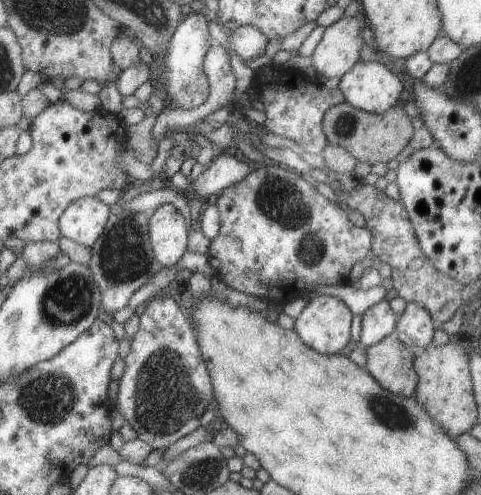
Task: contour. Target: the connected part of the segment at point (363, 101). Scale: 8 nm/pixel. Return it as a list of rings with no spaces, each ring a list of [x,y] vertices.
[[[359,61],[341,77],[339,90],[351,106],[384,114],[396,106],[405,89],[399,76],[382,62]]]

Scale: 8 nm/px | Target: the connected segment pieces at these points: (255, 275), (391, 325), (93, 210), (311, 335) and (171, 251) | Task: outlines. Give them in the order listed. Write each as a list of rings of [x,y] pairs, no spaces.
[[[283,164],[268,167],[256,165],[253,172],[248,174],[247,178],[238,182],[238,184],[228,186],[225,190],[222,190],[213,201],[218,206],[220,216],[222,216],[222,228],[220,228],[220,232],[218,232],[218,238],[214,238],[214,240],[211,241],[207,256],[218,280],[238,292],[261,298],[267,302],[278,302],[283,306],[298,298],[305,296],[310,297],[310,290],[316,286],[331,287],[332,285],[345,284],[349,281],[354,264],[368,256],[368,252],[371,250],[372,236],[365,227],[358,228],[354,226],[350,221],[350,218],[348,218],[348,214],[338,206],[338,203],[335,204],[334,202],[330,202],[330,200],[318,192],[314,181]]]
[[[383,299],[374,307],[368,308],[362,314],[362,331],[360,346],[368,348],[384,338],[395,335],[397,331],[397,320],[388,300]]]
[[[85,197],[70,206],[62,216],[61,228],[65,237],[93,247],[104,233],[110,208],[97,197]]]
[[[315,294],[310,298],[308,304],[304,306],[304,310],[300,316],[295,319],[295,332],[300,340],[310,346],[310,349],[316,350],[318,354],[334,355],[345,353],[352,343],[351,340],[351,324],[354,314],[346,304],[336,297],[329,295]]]
[[[162,204],[149,216],[149,236],[154,258],[164,267],[172,267],[187,252],[188,225],[182,212],[172,204]]]

